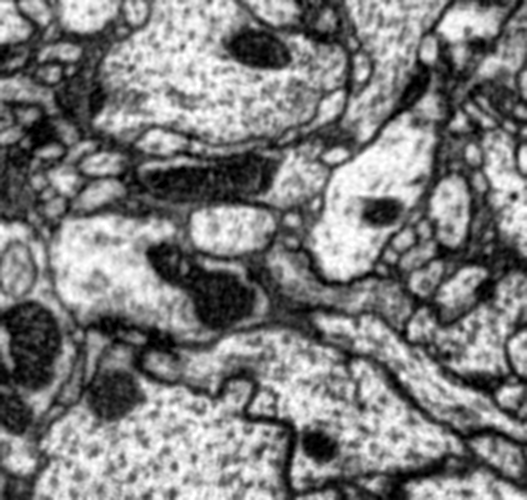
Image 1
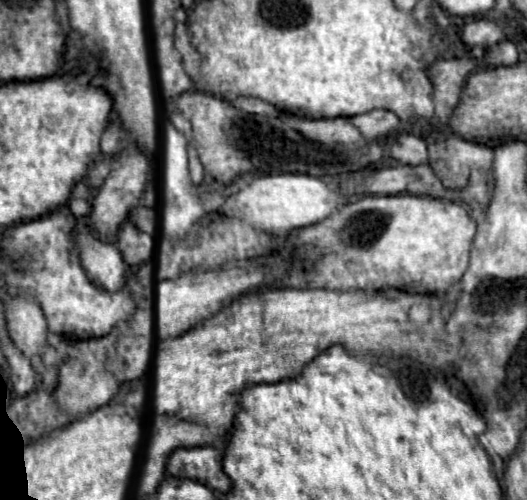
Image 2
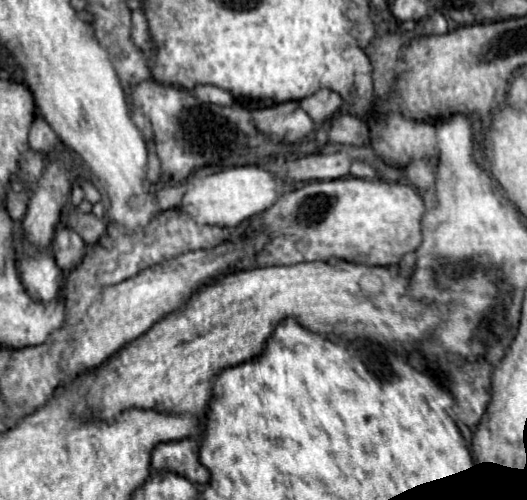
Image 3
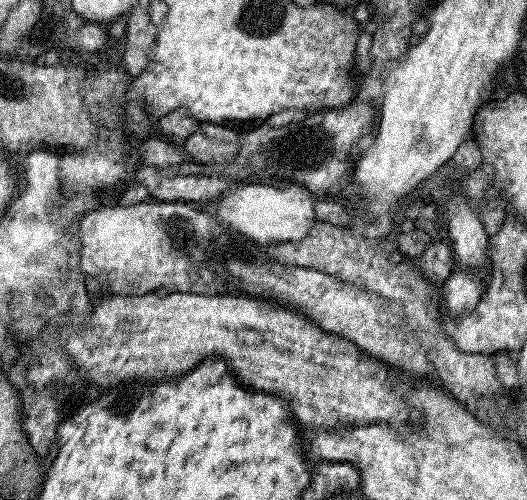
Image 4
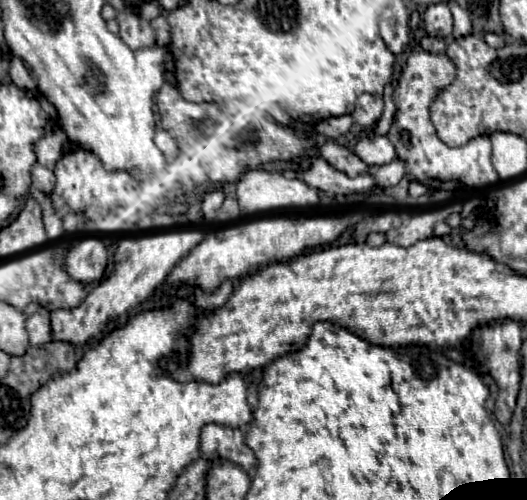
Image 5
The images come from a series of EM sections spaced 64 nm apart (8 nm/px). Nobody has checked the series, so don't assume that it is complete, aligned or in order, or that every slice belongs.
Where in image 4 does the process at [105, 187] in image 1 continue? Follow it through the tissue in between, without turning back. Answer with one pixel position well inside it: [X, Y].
[200, 189]

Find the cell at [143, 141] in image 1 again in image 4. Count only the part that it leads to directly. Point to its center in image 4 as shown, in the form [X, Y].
[171, 123]

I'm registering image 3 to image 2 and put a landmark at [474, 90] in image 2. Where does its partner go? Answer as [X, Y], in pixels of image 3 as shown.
[408, 63]

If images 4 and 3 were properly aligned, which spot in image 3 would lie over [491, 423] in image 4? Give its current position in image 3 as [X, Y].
[21, 413]

